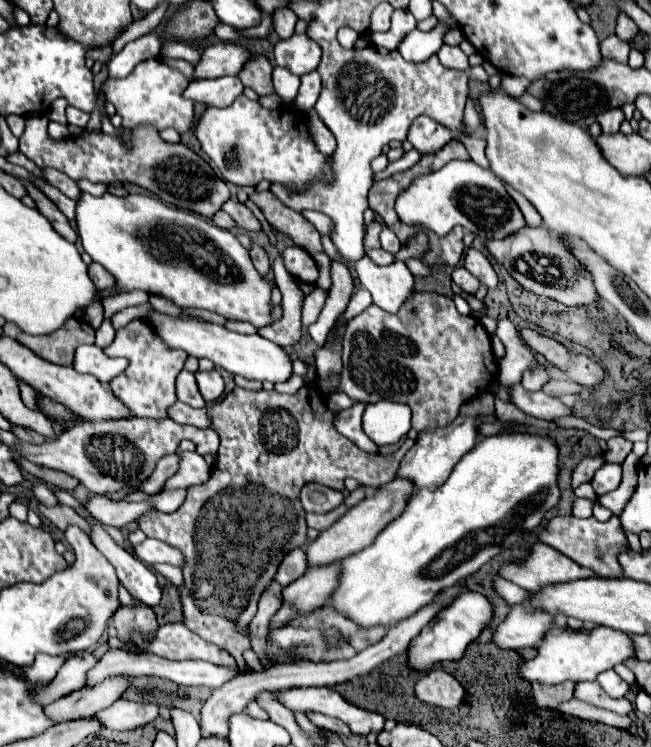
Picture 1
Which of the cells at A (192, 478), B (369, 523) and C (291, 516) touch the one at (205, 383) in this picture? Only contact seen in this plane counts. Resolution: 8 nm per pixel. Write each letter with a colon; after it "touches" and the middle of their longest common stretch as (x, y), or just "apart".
A: apart
B: apart
C: touches (215, 402)

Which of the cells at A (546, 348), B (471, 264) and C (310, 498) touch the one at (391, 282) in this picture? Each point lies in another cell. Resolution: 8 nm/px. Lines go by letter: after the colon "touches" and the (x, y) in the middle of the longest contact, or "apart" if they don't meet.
A: apart
B: apart
C: apart

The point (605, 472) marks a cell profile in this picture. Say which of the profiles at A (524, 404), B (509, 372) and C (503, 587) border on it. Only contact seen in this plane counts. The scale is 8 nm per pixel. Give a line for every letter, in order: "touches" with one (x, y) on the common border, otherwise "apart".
A: apart
B: apart
C: apart

